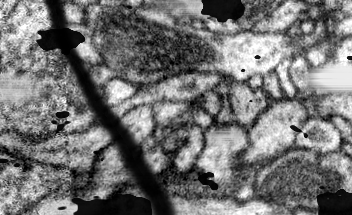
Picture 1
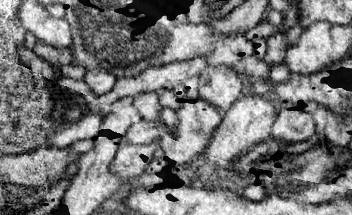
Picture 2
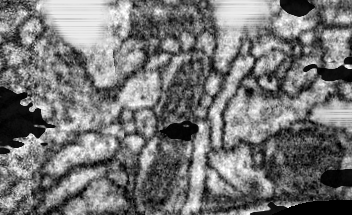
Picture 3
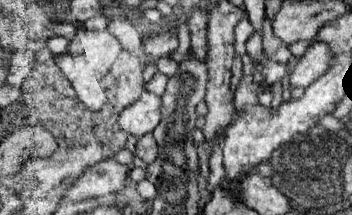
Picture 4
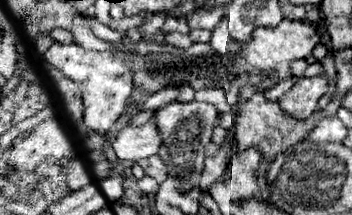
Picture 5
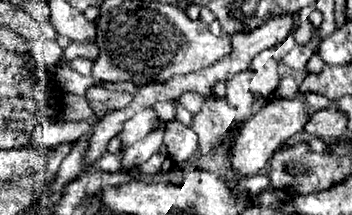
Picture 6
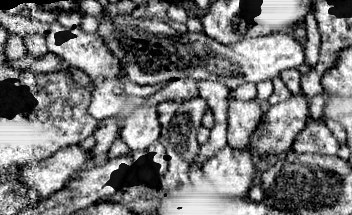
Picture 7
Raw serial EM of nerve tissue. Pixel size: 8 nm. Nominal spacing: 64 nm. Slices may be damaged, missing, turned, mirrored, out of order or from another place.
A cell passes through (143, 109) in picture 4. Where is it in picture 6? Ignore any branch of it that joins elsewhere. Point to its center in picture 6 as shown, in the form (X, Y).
(136, 129)

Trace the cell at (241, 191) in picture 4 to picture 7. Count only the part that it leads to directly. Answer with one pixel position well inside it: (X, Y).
(231, 175)

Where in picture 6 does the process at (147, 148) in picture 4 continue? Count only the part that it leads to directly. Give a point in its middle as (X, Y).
(181, 142)

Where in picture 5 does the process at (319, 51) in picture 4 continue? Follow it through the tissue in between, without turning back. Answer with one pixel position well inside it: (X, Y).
(301, 103)

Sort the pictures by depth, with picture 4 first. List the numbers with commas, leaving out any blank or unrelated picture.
4, 3, 5, 7, 1, 2, 6

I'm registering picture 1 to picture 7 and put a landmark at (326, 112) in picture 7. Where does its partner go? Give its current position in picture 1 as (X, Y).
(331, 108)

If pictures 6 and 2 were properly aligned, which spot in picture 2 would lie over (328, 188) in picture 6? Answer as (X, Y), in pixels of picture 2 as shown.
(318, 199)

